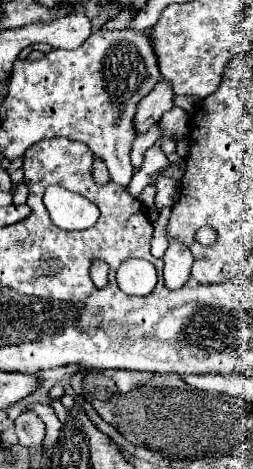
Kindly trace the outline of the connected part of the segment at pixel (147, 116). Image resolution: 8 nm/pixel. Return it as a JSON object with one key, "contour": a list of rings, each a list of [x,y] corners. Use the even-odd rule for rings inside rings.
{"contour":[[[158,82],[154,86],[154,90],[144,100],[140,100],[136,116],[134,116],[136,134],[146,134],[148,128],[154,122],[158,122],[166,110],[170,110],[174,106],[172,96],[174,96],[172,88],[166,82]]]}

